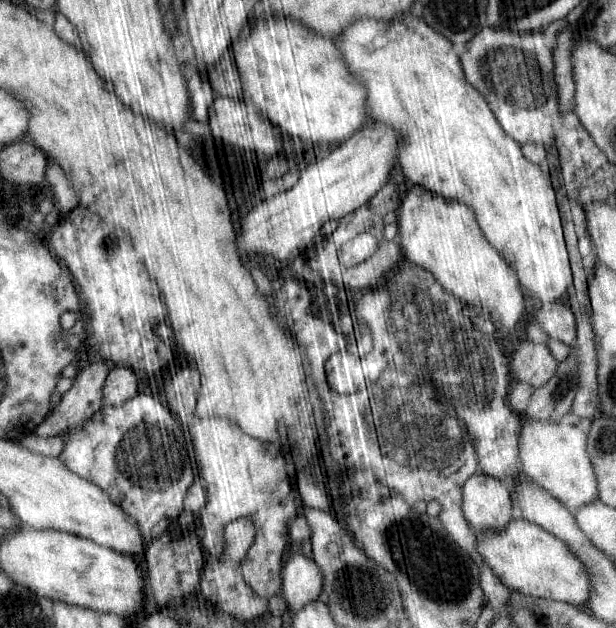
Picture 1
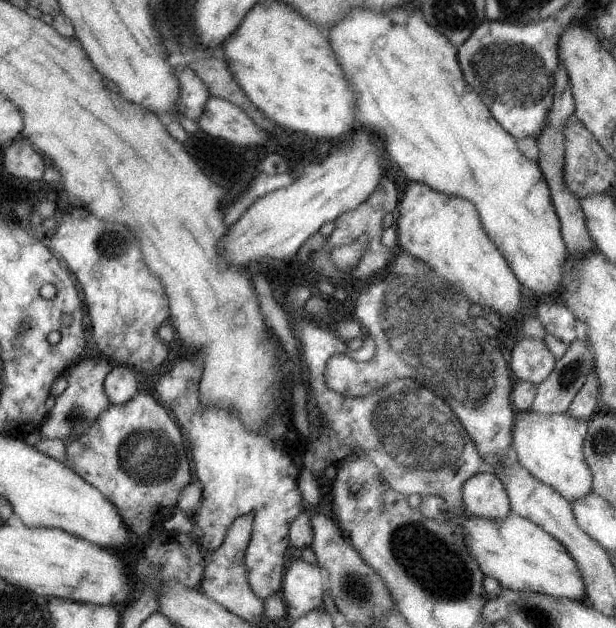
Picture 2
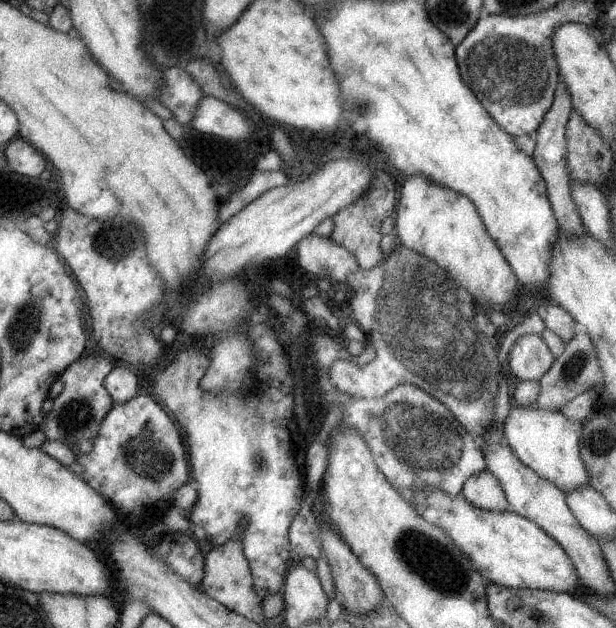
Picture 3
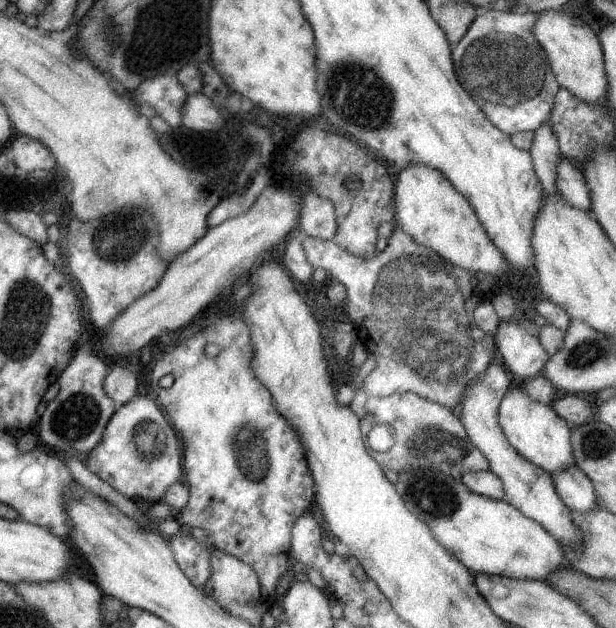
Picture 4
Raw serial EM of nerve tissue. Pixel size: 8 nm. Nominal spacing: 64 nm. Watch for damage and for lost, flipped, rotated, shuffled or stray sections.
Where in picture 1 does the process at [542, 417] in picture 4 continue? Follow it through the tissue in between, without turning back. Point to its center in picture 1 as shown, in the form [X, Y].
[553, 454]

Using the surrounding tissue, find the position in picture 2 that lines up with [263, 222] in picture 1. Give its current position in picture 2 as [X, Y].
[263, 222]

